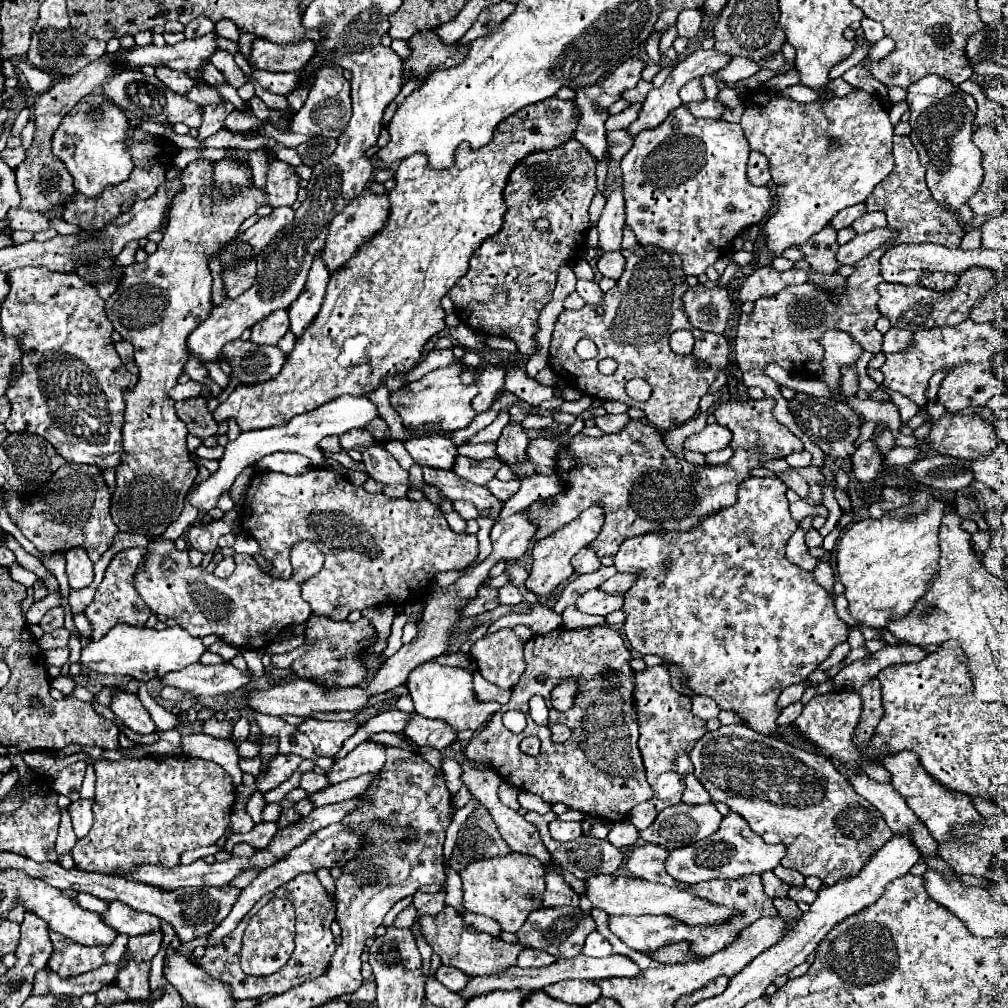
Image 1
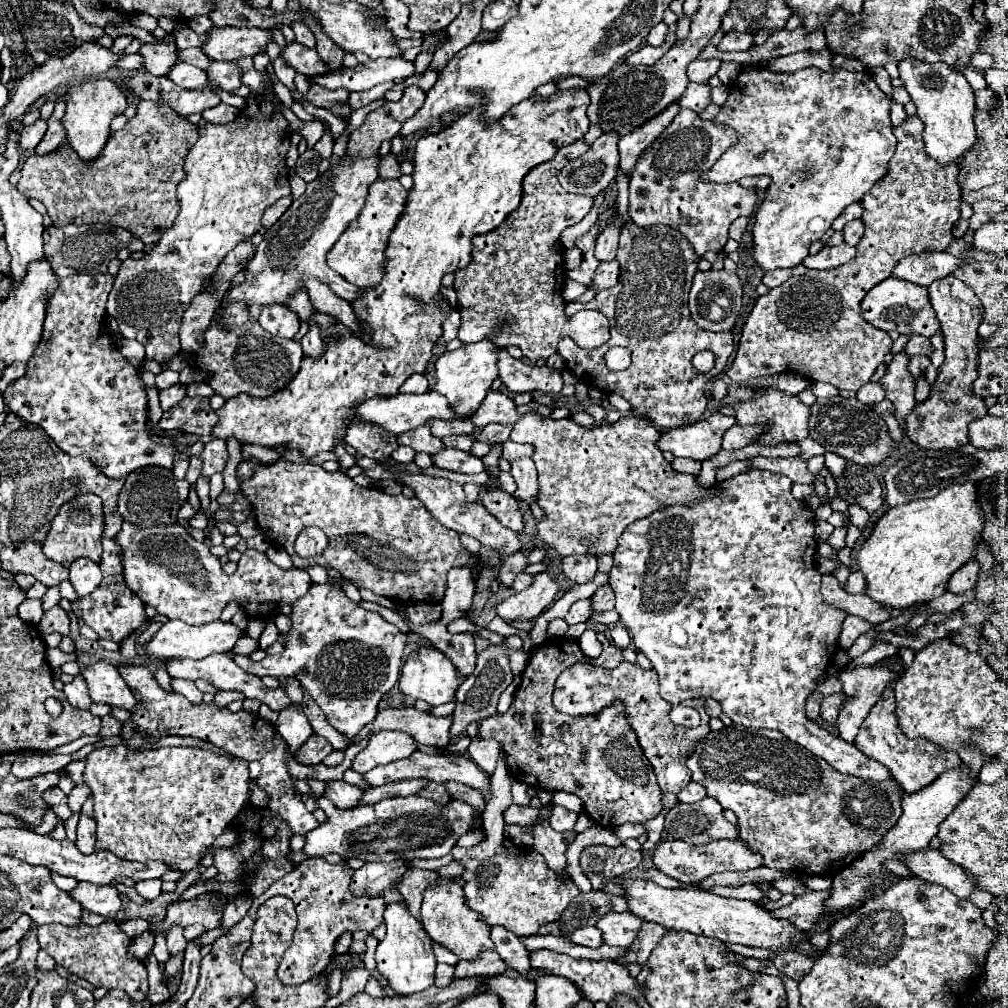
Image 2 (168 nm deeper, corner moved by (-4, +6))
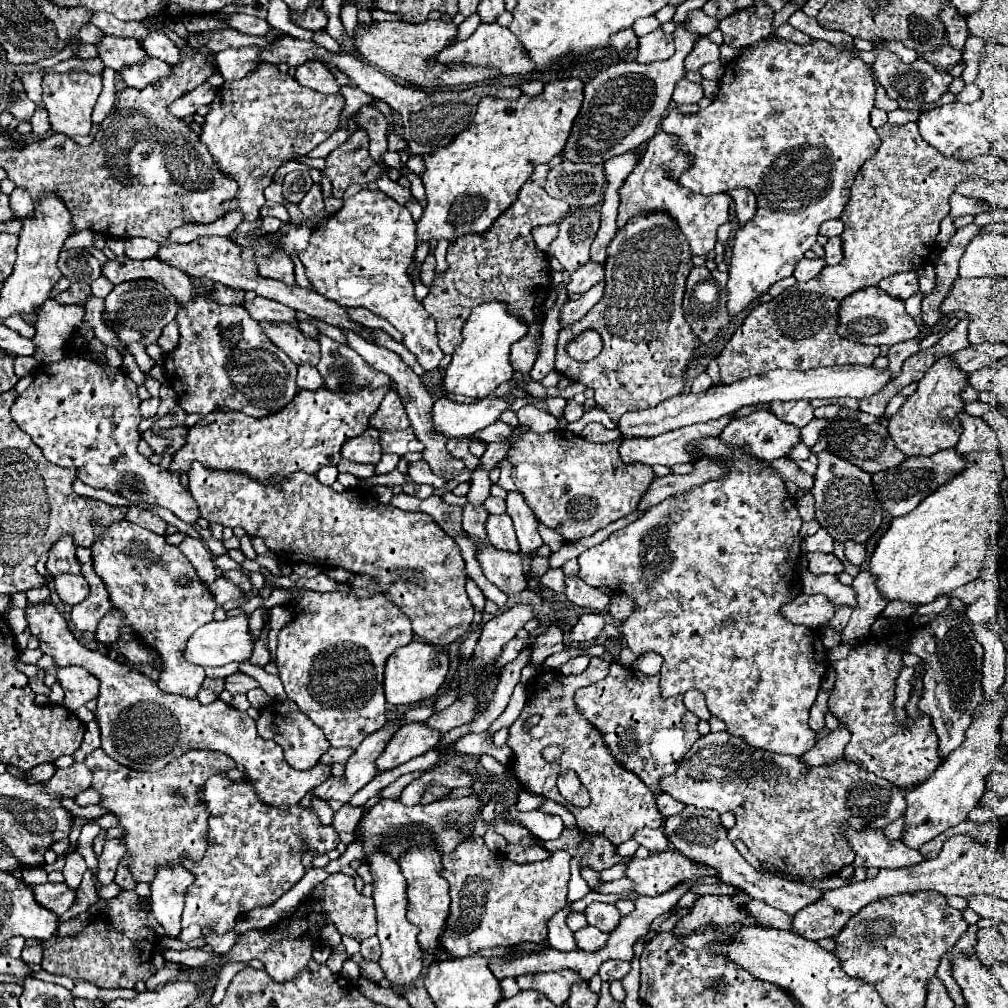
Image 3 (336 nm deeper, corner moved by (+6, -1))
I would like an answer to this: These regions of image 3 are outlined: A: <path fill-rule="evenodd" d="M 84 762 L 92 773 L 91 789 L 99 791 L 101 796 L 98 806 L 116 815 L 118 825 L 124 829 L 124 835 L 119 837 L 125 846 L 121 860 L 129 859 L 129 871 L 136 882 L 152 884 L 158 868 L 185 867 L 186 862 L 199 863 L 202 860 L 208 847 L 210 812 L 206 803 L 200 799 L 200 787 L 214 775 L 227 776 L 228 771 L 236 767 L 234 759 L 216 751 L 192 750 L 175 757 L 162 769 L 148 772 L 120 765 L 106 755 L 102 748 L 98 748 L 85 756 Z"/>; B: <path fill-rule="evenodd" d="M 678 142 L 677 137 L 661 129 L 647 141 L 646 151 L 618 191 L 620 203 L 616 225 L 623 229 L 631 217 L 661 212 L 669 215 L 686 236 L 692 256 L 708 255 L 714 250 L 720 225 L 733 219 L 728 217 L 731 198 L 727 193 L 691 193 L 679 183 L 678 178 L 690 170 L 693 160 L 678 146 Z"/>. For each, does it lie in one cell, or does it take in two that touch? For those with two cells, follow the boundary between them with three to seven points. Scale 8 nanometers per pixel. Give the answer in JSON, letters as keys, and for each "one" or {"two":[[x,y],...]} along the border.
{"A":"one","B":"one"}

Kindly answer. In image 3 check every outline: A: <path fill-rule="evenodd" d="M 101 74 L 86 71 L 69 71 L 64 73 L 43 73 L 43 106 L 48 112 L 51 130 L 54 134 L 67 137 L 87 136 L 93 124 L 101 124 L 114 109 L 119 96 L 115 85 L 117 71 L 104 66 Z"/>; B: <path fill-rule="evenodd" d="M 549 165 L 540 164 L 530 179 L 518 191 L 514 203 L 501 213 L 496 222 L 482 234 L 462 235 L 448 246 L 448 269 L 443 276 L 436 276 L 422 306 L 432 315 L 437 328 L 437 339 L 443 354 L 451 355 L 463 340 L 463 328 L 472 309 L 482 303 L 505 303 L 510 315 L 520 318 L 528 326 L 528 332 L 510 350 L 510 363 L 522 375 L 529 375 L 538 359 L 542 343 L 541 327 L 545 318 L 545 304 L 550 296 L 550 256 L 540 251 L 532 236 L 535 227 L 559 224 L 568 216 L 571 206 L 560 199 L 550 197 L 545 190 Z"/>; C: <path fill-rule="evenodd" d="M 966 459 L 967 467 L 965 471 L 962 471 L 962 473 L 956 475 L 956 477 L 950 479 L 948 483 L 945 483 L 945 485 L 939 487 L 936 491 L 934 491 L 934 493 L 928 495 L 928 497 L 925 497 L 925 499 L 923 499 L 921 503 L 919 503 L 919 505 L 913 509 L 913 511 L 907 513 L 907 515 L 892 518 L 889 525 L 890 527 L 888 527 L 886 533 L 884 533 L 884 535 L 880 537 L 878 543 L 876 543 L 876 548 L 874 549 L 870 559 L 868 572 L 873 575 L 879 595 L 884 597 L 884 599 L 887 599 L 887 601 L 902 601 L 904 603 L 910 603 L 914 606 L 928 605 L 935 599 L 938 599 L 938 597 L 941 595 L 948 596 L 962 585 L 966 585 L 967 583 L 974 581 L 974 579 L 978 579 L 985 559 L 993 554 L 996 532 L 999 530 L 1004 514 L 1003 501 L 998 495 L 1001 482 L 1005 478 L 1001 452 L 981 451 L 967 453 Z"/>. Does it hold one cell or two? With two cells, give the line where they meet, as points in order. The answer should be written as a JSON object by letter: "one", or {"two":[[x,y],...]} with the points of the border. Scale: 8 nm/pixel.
{"A":{"two":[[101,74],[101,90],[97,95],[98,97],[95,100],[90,117],[93,123]]},"B":"one","C":"one"}

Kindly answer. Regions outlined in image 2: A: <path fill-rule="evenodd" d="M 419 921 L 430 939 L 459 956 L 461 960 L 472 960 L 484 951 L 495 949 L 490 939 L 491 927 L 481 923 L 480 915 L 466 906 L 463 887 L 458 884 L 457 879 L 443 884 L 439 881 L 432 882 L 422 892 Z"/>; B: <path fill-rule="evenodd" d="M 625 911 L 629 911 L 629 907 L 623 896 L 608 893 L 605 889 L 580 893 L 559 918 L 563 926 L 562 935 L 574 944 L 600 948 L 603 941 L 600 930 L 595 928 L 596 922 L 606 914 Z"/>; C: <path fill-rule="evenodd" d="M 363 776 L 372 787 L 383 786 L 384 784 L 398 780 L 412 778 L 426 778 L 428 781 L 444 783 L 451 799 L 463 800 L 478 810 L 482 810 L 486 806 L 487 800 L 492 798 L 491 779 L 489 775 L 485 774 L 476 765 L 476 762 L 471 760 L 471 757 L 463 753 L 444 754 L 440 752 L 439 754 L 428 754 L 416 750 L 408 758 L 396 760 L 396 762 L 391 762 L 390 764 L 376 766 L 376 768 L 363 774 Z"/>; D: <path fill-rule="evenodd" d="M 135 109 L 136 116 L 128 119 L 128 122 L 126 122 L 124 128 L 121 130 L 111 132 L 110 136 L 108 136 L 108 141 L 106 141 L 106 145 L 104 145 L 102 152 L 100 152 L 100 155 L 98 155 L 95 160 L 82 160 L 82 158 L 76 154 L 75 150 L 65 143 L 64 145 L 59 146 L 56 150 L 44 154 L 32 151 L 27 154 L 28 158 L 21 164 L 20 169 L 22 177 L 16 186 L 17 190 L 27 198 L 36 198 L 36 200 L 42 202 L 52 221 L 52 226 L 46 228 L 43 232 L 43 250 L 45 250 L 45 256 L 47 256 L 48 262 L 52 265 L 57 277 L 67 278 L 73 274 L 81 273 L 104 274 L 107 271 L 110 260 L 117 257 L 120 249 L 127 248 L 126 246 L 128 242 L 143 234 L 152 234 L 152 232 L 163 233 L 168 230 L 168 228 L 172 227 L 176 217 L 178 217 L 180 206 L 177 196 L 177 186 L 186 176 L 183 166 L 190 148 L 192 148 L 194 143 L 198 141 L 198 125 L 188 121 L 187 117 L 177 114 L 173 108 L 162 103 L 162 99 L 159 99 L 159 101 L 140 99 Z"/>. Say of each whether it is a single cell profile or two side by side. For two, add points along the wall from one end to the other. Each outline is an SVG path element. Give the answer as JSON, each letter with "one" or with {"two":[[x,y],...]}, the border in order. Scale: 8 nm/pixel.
{"A":"one","B":{"two":[[594,926],[576,927],[568,935],[568,938]]},"C":{"two":[[443,782],[453,779],[456,782],[470,785],[475,787],[487,799]]},"D":{"two":[[52,225],[108,222],[124,227],[136,236]]}}

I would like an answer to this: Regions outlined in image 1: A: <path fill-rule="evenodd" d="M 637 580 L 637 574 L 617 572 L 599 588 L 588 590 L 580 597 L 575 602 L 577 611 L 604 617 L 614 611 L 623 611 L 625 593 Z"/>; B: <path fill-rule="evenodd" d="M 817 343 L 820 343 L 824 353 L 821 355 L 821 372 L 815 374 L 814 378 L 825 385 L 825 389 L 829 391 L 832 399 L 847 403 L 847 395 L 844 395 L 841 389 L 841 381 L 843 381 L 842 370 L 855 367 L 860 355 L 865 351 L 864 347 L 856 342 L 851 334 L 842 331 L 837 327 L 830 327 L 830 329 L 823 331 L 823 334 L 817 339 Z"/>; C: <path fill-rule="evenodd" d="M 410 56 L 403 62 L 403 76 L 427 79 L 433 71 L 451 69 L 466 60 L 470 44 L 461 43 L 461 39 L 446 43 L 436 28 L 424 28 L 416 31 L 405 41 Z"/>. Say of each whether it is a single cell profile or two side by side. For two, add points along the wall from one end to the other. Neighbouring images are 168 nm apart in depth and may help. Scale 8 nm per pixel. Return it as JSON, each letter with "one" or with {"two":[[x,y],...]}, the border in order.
{"A":{"two":[[599,587],[610,593],[624,593]]},"B":"one","C":"one"}

